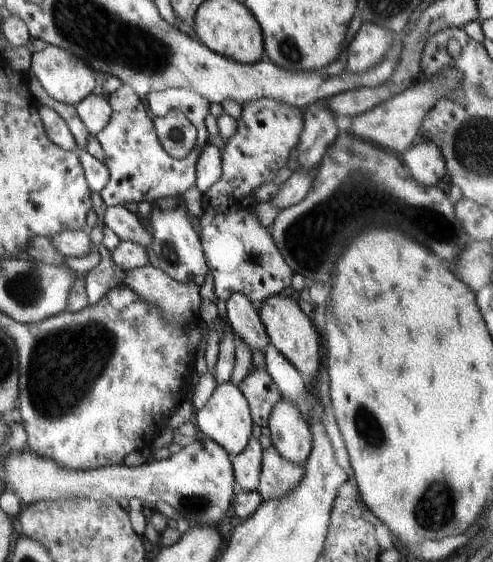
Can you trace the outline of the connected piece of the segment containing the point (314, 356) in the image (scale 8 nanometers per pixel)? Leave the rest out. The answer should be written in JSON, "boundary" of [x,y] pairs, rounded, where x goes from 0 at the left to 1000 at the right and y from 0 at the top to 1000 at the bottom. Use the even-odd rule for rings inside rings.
{"boundary":[[[572,525],[544,528],[531,537],[525,564],[560,623],[590,644],[627,681],[637,680],[653,646],[653,594],[647,577],[633,571],[592,528]]]}

